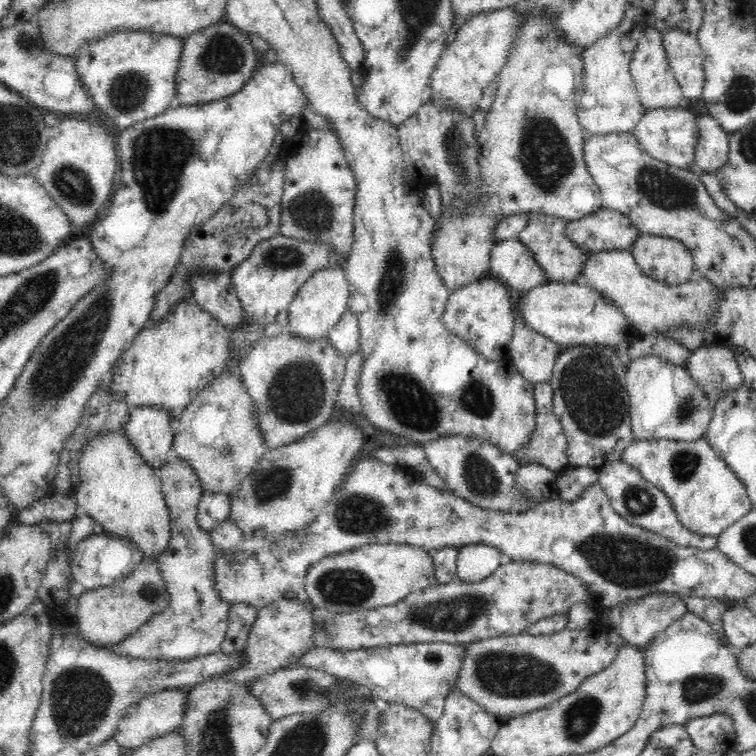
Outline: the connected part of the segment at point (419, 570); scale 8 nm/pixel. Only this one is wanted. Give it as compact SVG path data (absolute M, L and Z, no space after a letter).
M365 544L310 564L306 575L306 598L322 613L358 612L400 602L412 592L435 585L430 551L410 544Z

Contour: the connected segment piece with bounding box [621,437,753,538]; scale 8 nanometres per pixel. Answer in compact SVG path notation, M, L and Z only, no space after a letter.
M702 437L692 442L683 440L636 440L623 451L621 459L638 469L642 478L657 486L669 499L684 528L702 536L717 537L723 530L739 521L753 509L746 487L739 476L712 450L711 444Z

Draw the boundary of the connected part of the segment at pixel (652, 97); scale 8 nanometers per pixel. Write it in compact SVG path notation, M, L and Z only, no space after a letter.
M650 26L644 29L643 35L638 39L636 50L630 63L632 79L645 109L674 108L683 106L686 98L682 88L676 81L674 71L671 69L668 55L663 45L662 31Z

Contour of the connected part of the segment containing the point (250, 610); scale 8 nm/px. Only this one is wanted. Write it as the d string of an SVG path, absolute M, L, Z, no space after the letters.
M234 603L229 610L229 623L221 652L233 654L241 651L257 617L258 609L246 603Z

